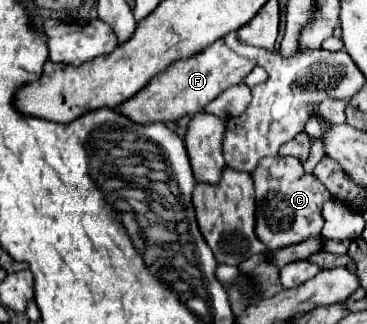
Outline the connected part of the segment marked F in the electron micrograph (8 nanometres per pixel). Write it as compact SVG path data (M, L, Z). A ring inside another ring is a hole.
M218 39L216 43L208 45L204 51L196 53L194 57L180 59L174 65L160 71L158 75L154 75L150 83L144 89L140 89L132 99L122 103L118 111L136 123L156 123L158 119L162 123L170 123L184 115L194 115L202 111L222 91L242 83L244 77L254 67L256 67L254 59L236 55L232 49L226 47L224 39Z

